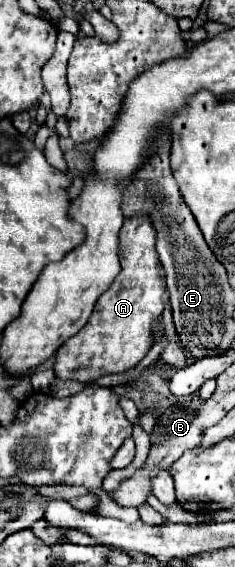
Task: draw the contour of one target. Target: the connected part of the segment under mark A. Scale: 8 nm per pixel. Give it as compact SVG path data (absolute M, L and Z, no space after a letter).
M134 214L124 220L120 230L120 264L122 272L98 298L88 324L58 348L54 372L60 380L94 382L104 374L126 372L134 368L152 348L154 324L164 312L166 274L156 254L156 230L148 214Z

